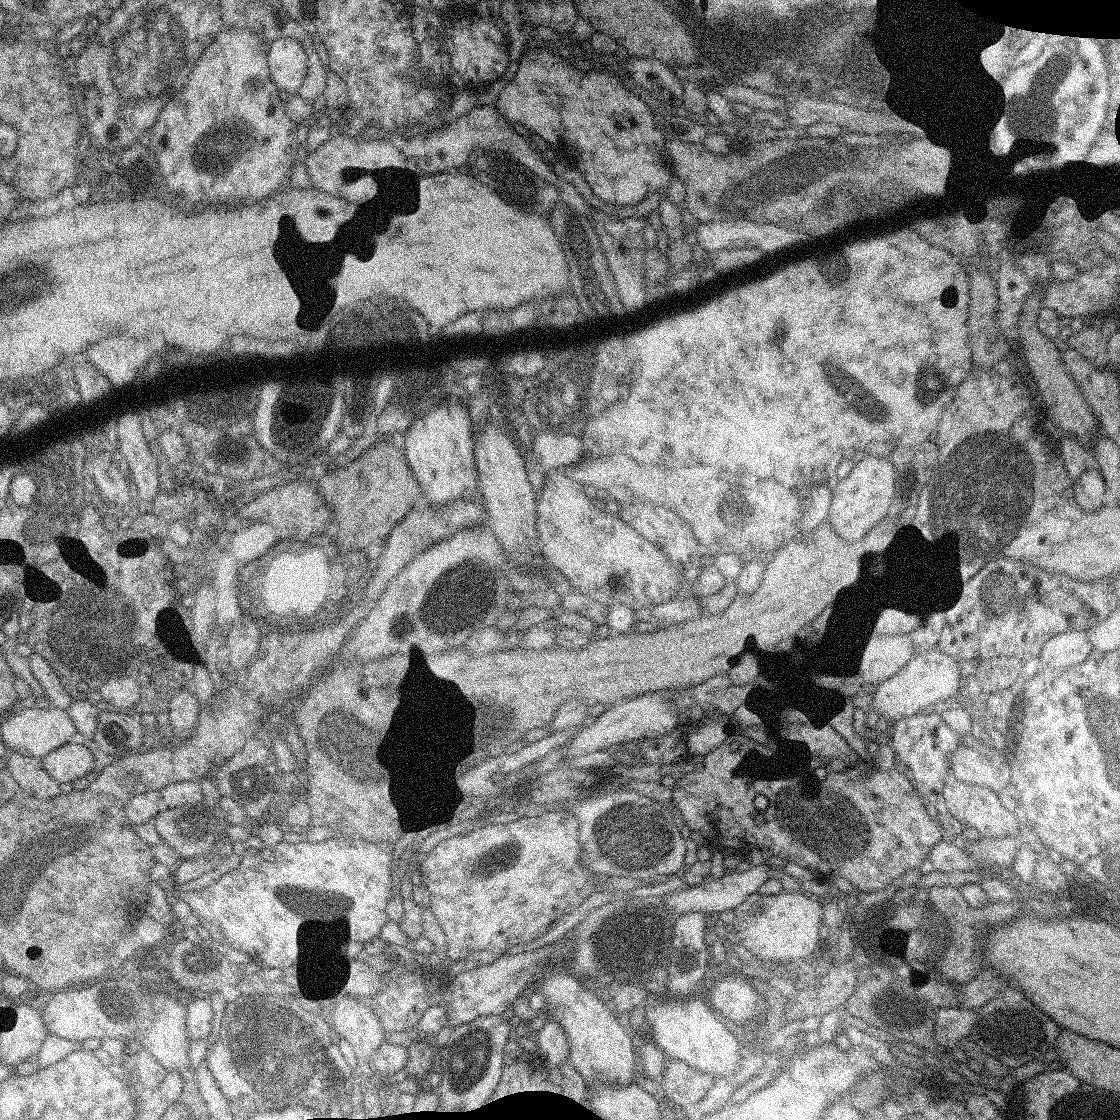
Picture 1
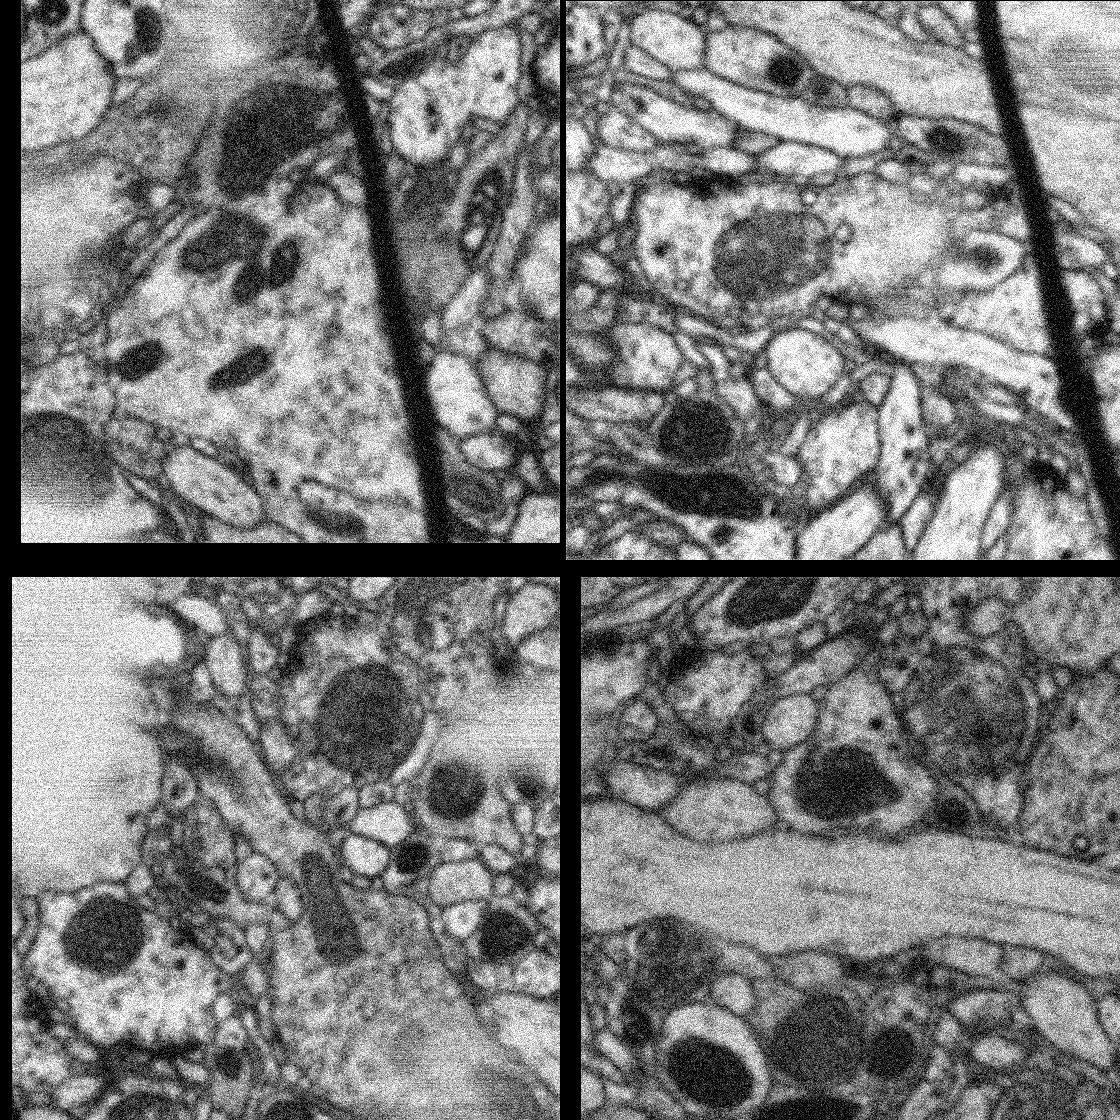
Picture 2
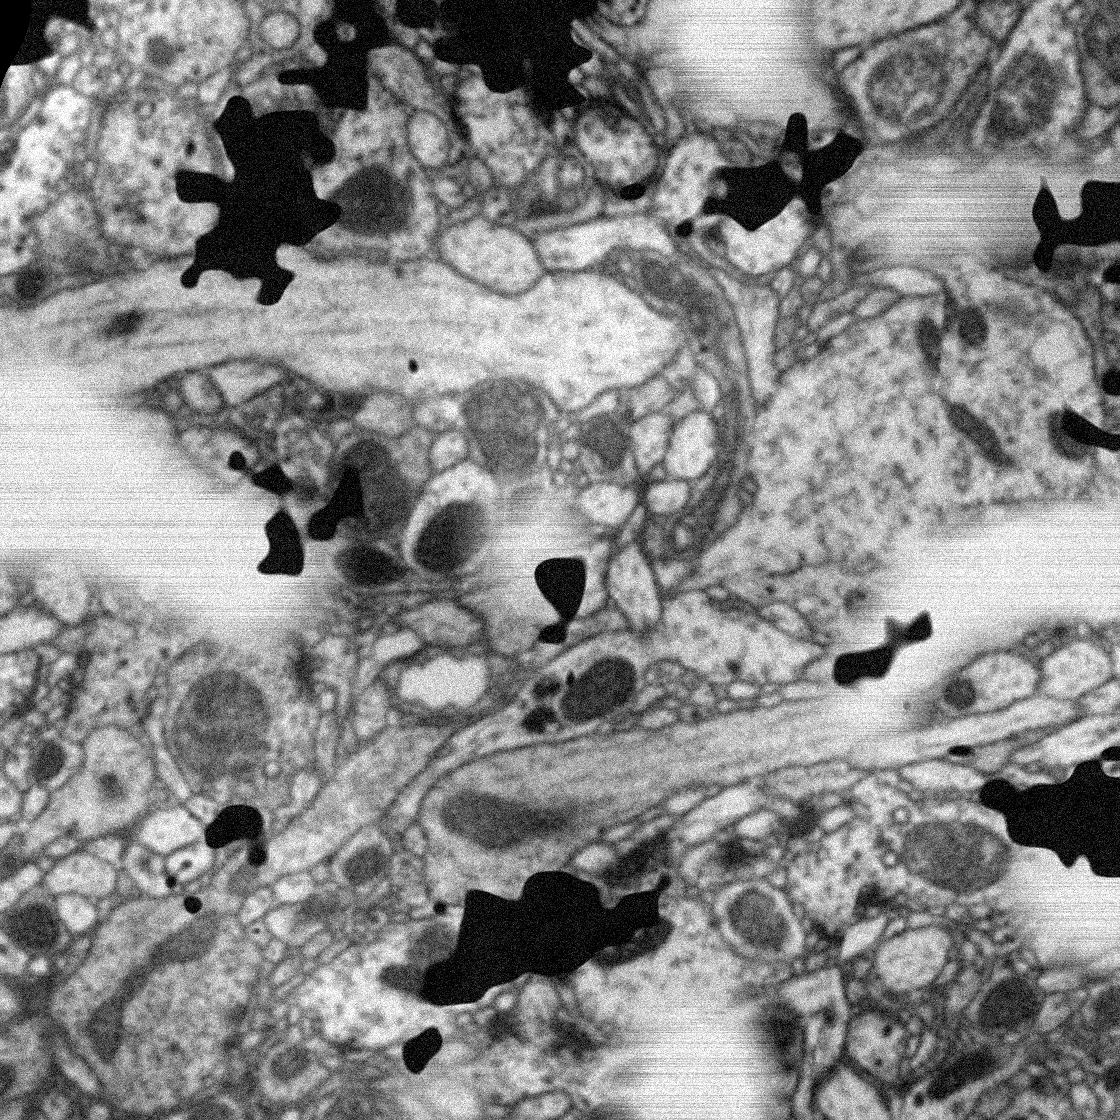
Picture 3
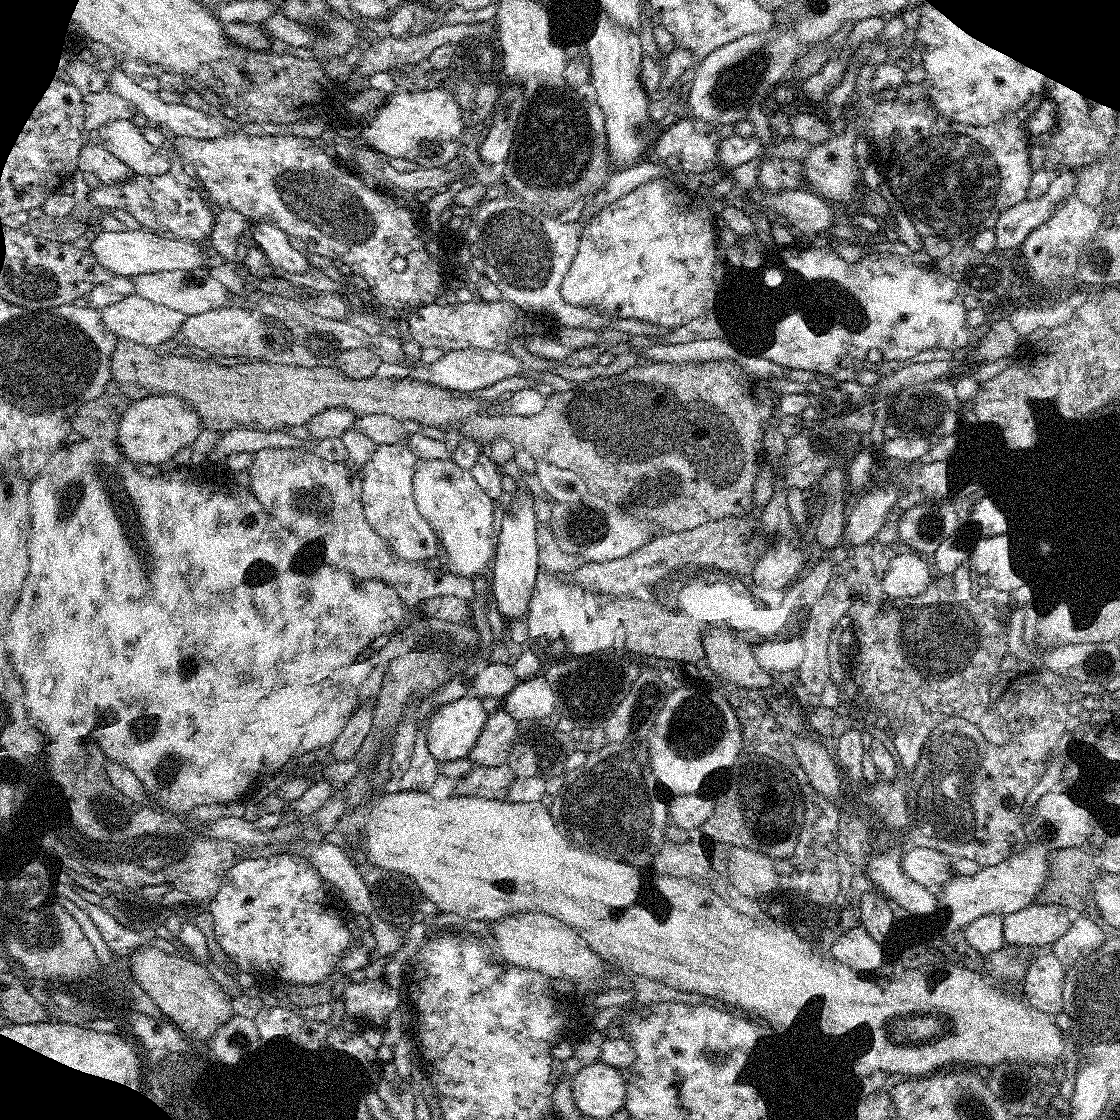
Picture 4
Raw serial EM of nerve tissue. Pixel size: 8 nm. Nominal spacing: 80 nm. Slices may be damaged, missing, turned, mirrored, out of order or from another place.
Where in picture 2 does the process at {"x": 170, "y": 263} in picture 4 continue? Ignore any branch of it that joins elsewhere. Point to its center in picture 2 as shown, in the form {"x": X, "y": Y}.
{"x": 667, "y": 122}

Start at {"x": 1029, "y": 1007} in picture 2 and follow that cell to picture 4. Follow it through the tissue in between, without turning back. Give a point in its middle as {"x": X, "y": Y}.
{"x": 998, "y": 889}

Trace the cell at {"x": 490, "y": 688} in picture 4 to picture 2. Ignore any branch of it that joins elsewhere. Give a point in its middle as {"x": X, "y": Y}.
{"x": 490, "y": 452}

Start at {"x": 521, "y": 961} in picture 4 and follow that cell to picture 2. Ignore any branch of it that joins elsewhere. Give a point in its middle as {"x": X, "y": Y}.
{"x": 714, "y": 812}

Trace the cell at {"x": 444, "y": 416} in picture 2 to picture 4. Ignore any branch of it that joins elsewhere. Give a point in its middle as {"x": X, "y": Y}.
{"x": 454, "y": 727}

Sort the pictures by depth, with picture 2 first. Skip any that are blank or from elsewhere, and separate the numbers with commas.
2, 3, 1, 4

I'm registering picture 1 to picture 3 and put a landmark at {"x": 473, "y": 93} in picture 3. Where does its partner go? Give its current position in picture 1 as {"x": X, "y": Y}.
{"x": 334, "y": 11}

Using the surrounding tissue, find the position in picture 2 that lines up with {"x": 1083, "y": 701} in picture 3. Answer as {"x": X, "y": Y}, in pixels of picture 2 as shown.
{"x": 647, "y": 64}

